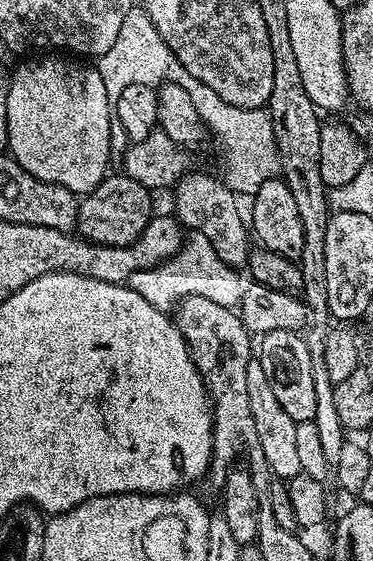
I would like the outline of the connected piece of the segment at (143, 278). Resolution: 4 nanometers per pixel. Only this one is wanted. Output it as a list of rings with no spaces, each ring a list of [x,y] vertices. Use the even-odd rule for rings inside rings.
[[[193,231],[187,234],[187,237],[183,240],[181,250],[176,255],[173,255],[170,259],[165,259],[161,264],[152,267],[150,270],[137,271],[129,278],[126,285],[134,292],[140,293],[150,305],[154,305],[164,312],[173,310],[178,303],[188,296],[205,297],[218,305],[234,309],[242,302],[246,288],[245,278],[243,277],[243,281],[239,274],[241,272],[237,268],[231,267],[218,257],[218,253],[212,247],[208,237],[205,237],[200,231]]]

